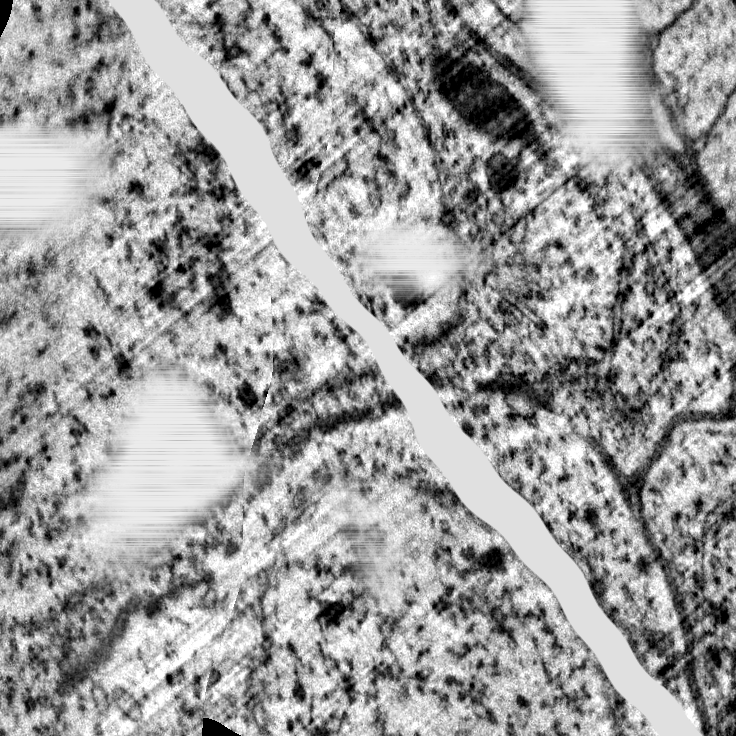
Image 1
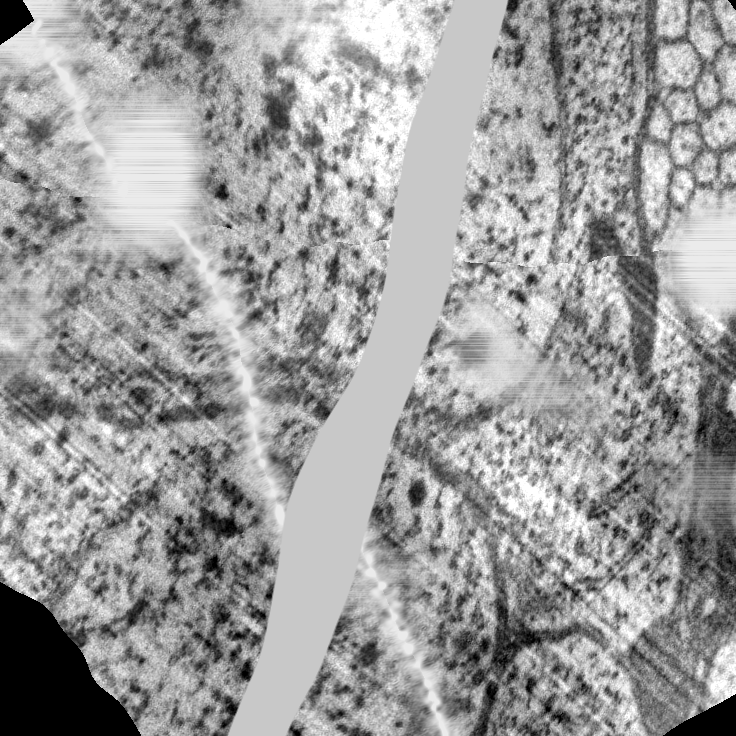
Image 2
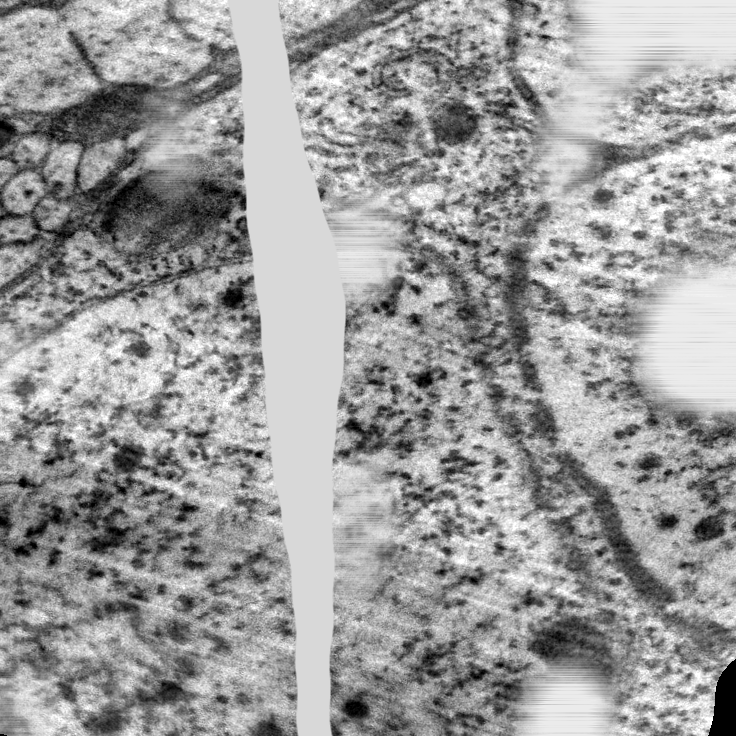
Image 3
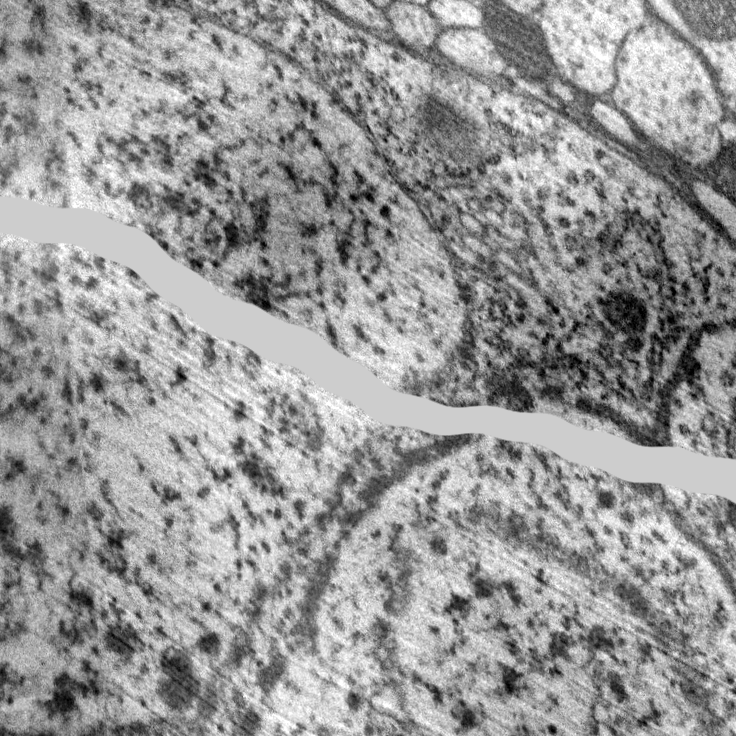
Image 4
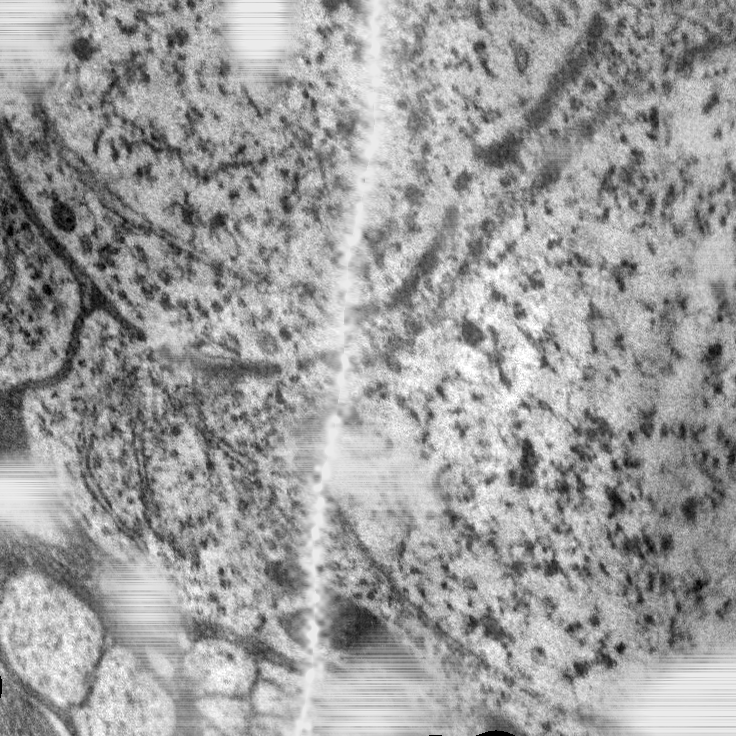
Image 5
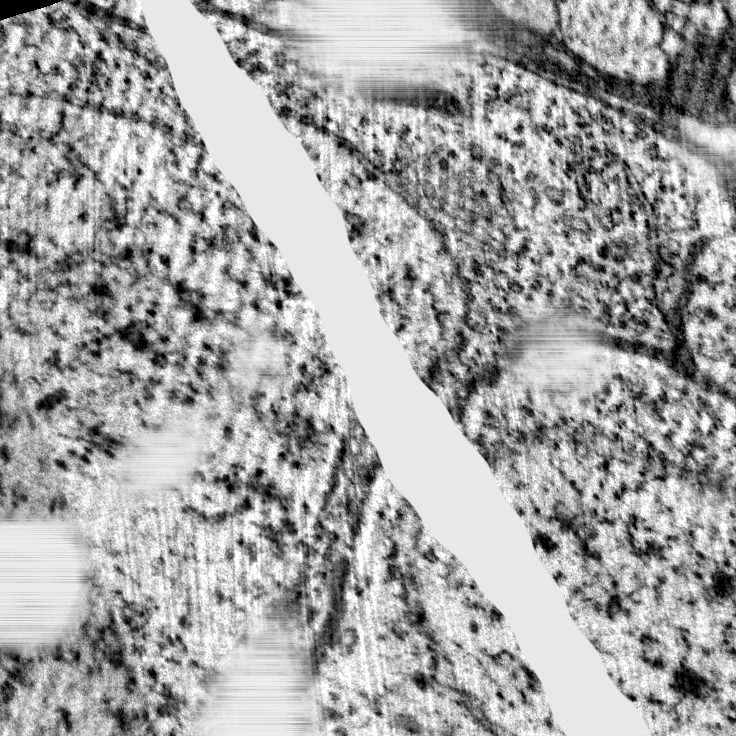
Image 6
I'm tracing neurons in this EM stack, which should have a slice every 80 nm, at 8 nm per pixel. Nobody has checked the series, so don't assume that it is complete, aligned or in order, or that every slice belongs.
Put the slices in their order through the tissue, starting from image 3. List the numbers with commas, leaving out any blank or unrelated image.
3, 4, 6, 2, 1, 5

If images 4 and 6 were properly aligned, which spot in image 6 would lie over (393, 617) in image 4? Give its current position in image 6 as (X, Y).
(434, 597)

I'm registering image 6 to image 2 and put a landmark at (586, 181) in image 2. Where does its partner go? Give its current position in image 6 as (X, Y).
(287, 90)

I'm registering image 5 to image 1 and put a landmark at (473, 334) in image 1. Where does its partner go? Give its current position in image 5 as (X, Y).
(276, 411)

